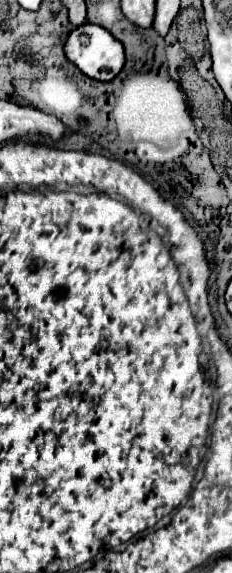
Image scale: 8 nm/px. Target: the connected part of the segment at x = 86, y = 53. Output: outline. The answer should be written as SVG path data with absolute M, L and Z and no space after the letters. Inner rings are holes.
M84 24L68 36L66 56L86 76L102 82L110 82L112 78L116 78L124 66L122 44L108 30L96 24ZM82 34L88 36L86 44L80 42Z

